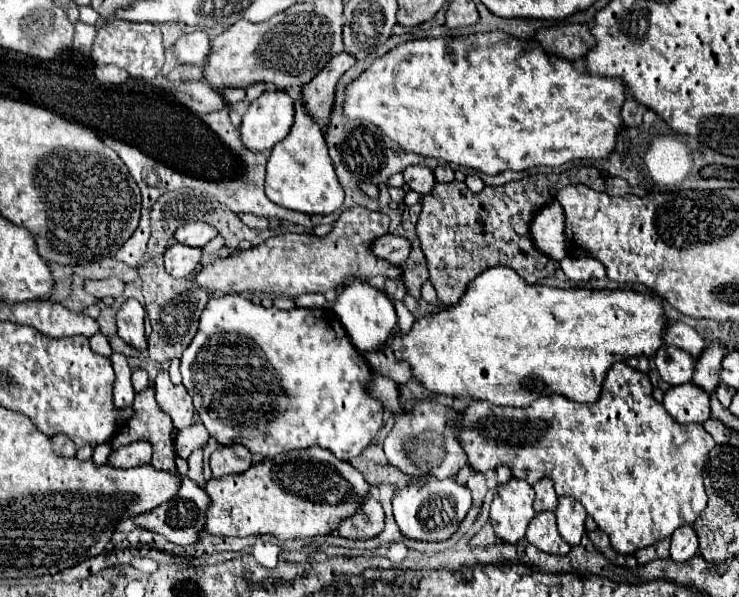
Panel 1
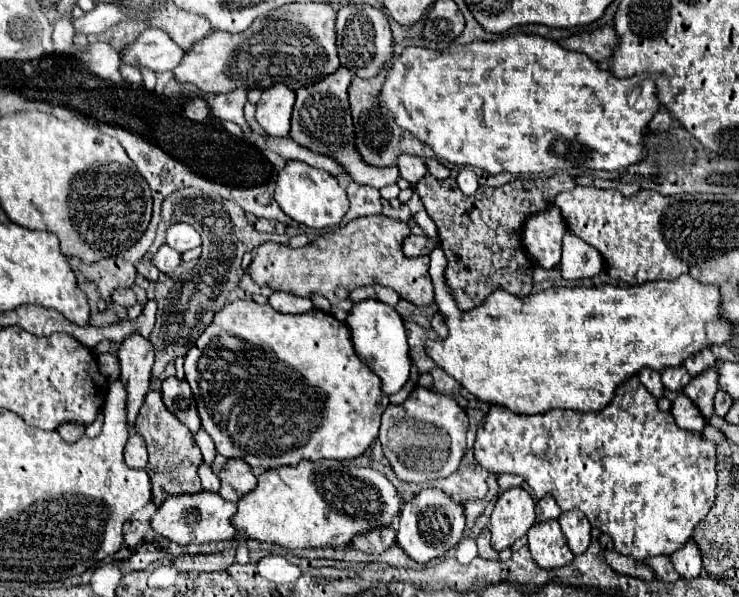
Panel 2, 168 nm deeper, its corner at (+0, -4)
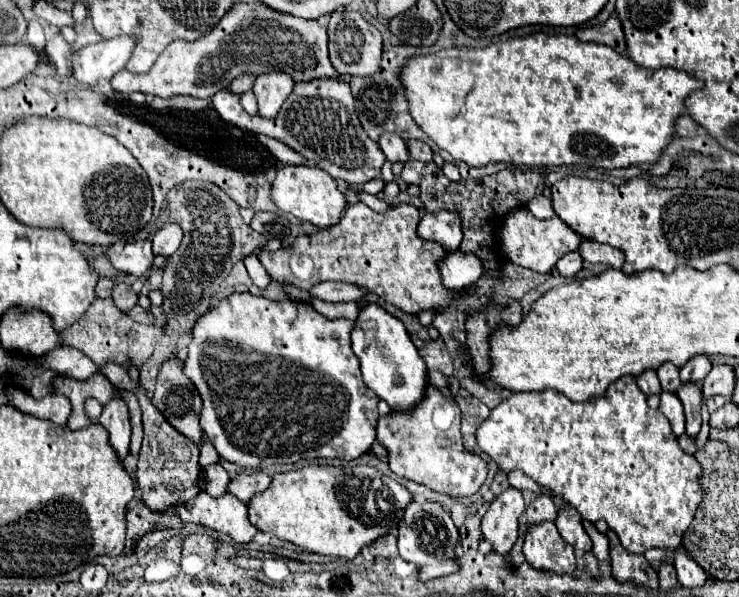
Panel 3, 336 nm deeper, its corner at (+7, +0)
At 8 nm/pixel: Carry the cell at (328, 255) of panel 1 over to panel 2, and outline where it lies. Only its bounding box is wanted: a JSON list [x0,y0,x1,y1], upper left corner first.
[249,214,433,306]

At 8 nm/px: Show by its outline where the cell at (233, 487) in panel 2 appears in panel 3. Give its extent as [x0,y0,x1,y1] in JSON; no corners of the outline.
[228,472,272,502]

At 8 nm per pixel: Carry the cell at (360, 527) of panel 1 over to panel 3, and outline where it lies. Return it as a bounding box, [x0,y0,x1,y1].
[368,534,398,558]

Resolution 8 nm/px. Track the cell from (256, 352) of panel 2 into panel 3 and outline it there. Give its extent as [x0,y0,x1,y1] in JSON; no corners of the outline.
[184,292,378,470]

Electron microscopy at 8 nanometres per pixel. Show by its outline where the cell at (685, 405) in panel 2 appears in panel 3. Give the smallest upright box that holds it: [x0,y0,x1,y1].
[660,392,686,436]

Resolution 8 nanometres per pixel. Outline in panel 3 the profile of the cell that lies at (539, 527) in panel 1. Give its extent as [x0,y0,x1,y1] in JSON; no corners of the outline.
[524,522,576,574]

